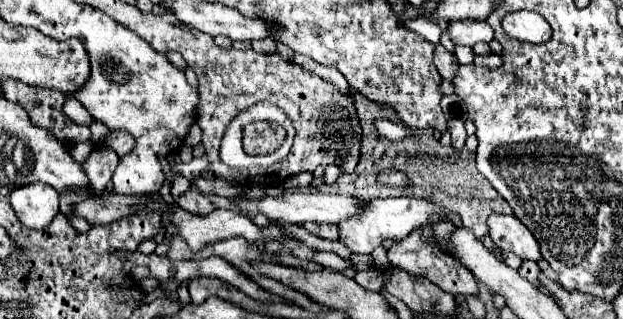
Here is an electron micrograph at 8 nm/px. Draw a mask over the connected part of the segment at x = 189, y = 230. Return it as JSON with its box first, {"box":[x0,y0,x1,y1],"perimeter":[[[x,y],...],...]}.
{"box":[171,207,285,249],"perimeter":[[[175,207],[171,221],[177,225],[179,235],[189,243],[191,249],[203,249],[209,243],[217,243],[217,241],[223,241],[223,239],[229,239],[229,237],[237,237],[237,235],[245,237],[249,243],[255,243],[255,245],[261,245],[261,243],[271,241],[271,239],[279,241],[281,237],[285,237],[285,233],[277,225],[273,225],[273,223],[267,229],[259,229],[249,217],[243,217],[243,215],[235,213],[235,211],[225,211],[225,209],[217,209],[209,217],[197,217],[197,215],[187,213],[185,209]]]}

